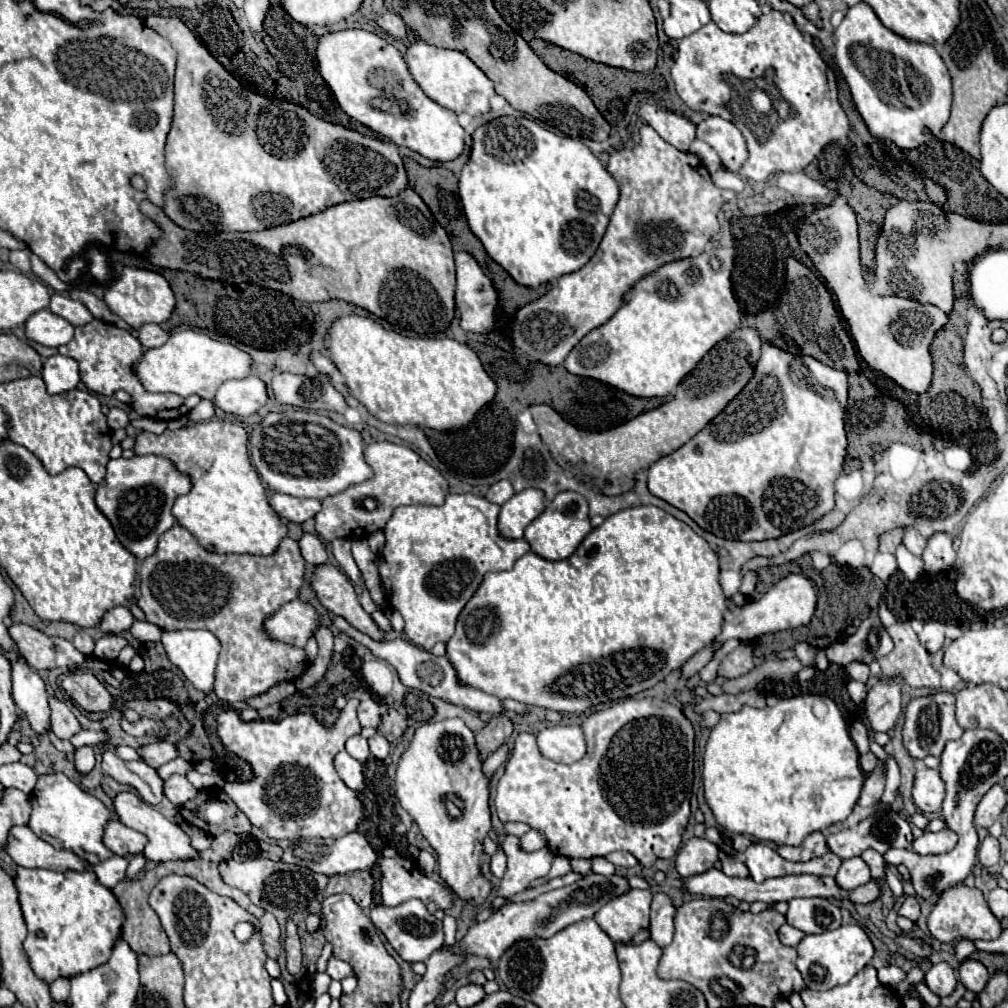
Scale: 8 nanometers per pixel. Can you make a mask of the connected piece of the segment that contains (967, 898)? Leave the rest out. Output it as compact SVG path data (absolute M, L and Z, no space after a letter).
M965 884L953 886L947 892L941 894L937 904L933 906L929 914L929 930L931 934L941 942L953 942L957 938L969 938L969 940L995 940L1001 934L1001 924L989 910L987 902L983 900L981 890L969 888Z

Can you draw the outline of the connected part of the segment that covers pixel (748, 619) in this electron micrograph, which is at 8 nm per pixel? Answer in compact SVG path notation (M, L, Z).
M789 574L787 578L779 580L757 602L749 602L741 610L729 612L723 622L723 630L715 638L715 642L725 642L731 638L745 642L745 640L753 640L753 638L767 634L767 632L781 632L781 630L805 626L815 612L815 604L817 604L817 592L815 592L813 582L801 574Z

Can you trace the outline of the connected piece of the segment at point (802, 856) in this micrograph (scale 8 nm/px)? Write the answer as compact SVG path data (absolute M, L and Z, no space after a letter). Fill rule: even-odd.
M815 832L811 834L801 846L779 846L777 848L779 856L785 858L785 860L791 860L791 862L807 862L811 858L819 858L823 856L827 850L827 838L823 832Z

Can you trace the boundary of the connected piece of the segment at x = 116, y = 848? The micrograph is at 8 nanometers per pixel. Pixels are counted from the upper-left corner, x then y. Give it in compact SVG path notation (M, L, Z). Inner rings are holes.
M111 820L107 824L107 828L105 828L103 844L113 854L119 854L119 856L129 858L129 856L135 856L135 854L141 854L143 852L145 844L147 844L147 838L141 832L135 832L133 828L127 828L119 820Z

